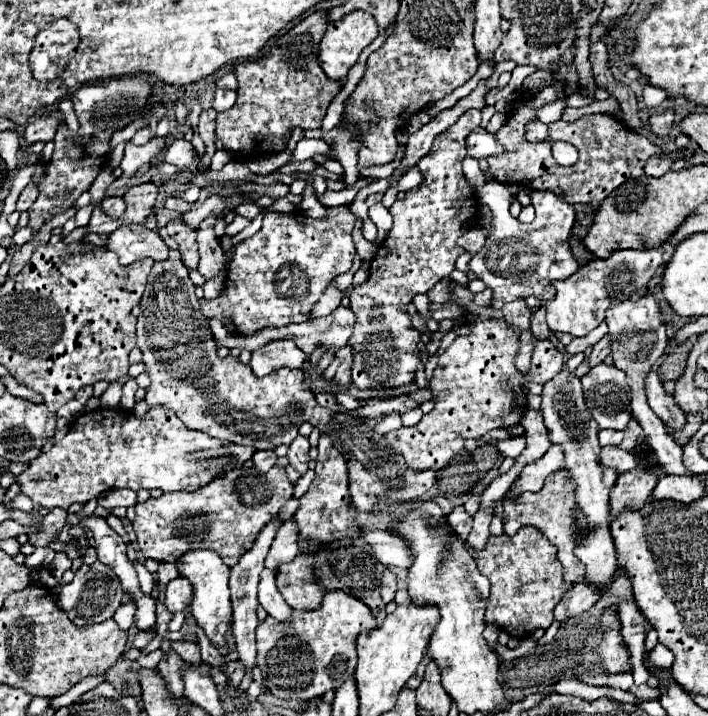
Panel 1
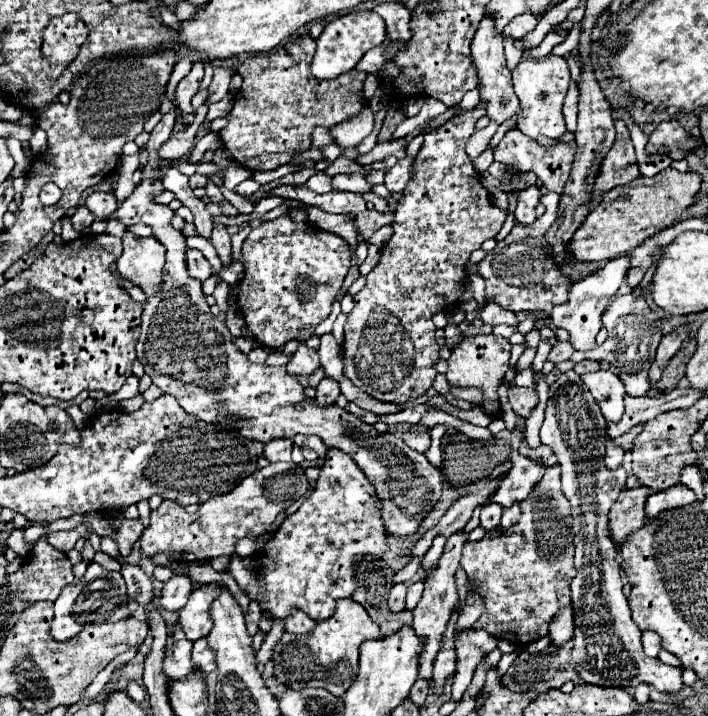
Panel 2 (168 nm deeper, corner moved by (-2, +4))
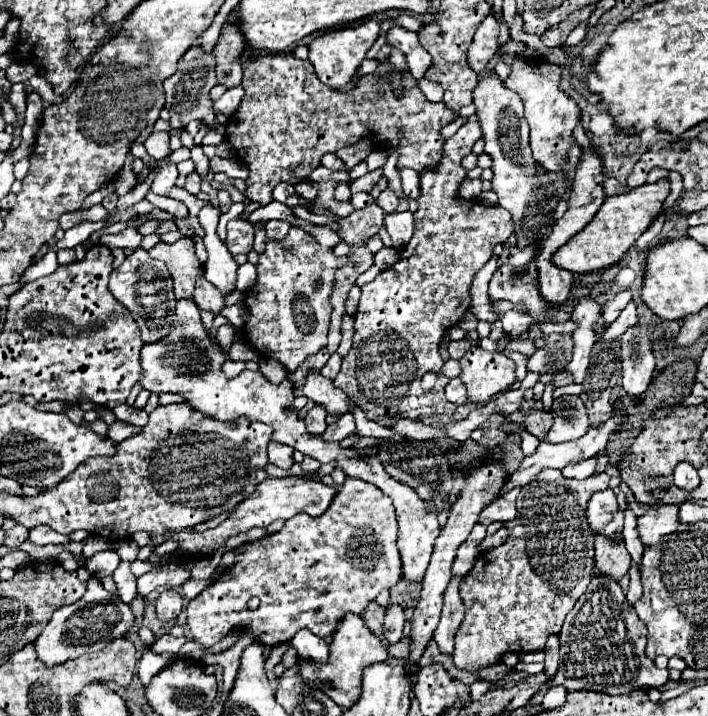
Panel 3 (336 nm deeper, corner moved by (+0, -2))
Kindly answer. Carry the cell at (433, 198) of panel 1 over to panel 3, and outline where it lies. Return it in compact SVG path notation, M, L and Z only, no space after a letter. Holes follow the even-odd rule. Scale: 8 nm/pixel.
M476 117L468 119L454 137L450 137L444 145L442 163L432 169L424 171L420 177L422 195L418 199L418 211L414 213L414 235L410 243L400 251L400 261L386 271L380 271L378 277L362 287L362 297L358 311L354 315L356 331L354 331L354 345L352 351L342 359L342 369L334 379L334 385L342 389L358 407L366 413L370 421L376 421L382 427L392 427L396 419L422 419L432 415L454 415L456 405L446 401L444 387L448 385L448 377L442 373L442 357L438 353L438 345L444 333L454 327L470 307L470 285L474 275L480 267L488 263L492 257L492 249L498 243L506 243L508 237L514 233L514 225L510 213L500 205L482 205L478 201L466 201L458 197L458 187L466 177L464 167L460 165L462 159L472 151L474 143L480 139L480 125ZM434 371L438 377L438 385L434 391L424 391L420 381L426 373Z

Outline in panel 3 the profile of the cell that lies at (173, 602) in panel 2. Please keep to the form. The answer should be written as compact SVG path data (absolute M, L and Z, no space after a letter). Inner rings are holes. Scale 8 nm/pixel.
M168 589L156 599L156 613L158 613L158 619L162 621L176 619L182 613L182 609L184 609L184 601L176 589Z

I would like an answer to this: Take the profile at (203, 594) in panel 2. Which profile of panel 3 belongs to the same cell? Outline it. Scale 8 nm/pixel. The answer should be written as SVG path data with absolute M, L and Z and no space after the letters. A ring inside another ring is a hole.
M348 477L324 515L294 515L286 521L282 531L236 547L234 565L188 603L186 617L194 641L202 647L212 647L226 637L226 633L246 629L254 641L262 645L282 645L300 629L308 629L318 637L332 635L346 613L360 615L380 591L400 581L402 561L396 547L396 533L396 513L390 497L366 481Z

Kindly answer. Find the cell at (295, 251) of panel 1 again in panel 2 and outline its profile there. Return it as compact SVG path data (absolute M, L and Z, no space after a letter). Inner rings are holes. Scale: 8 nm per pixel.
M288 215L252 229L242 243L244 277L238 283L238 307L258 343L282 347L300 327L316 327L330 315L334 295L350 269L348 241L320 227L296 227Z

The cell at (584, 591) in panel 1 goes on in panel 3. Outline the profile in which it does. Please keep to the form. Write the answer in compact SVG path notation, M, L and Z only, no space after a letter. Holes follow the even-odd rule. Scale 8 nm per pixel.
M552 635L548 639L544 653L546 653L546 661L544 661L546 675L548 677L554 677L554 673L558 671L558 635Z

